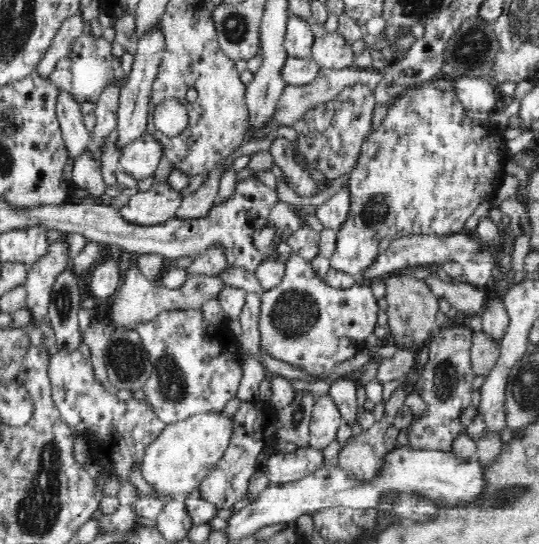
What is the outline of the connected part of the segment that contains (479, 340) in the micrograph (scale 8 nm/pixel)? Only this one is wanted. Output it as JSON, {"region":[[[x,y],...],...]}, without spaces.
{"region":[[[474,332],[471,339],[471,362],[475,376],[486,378],[490,375],[500,355],[499,340],[484,332]]]}

